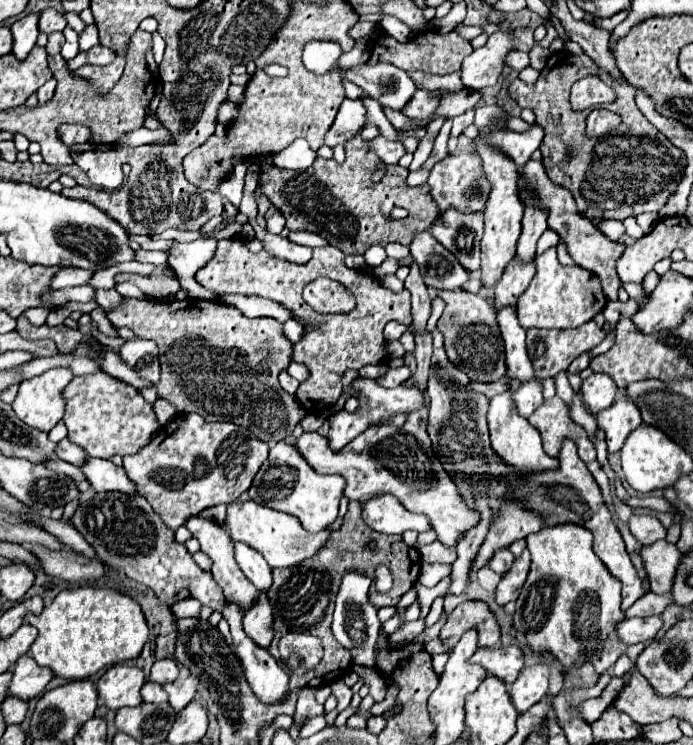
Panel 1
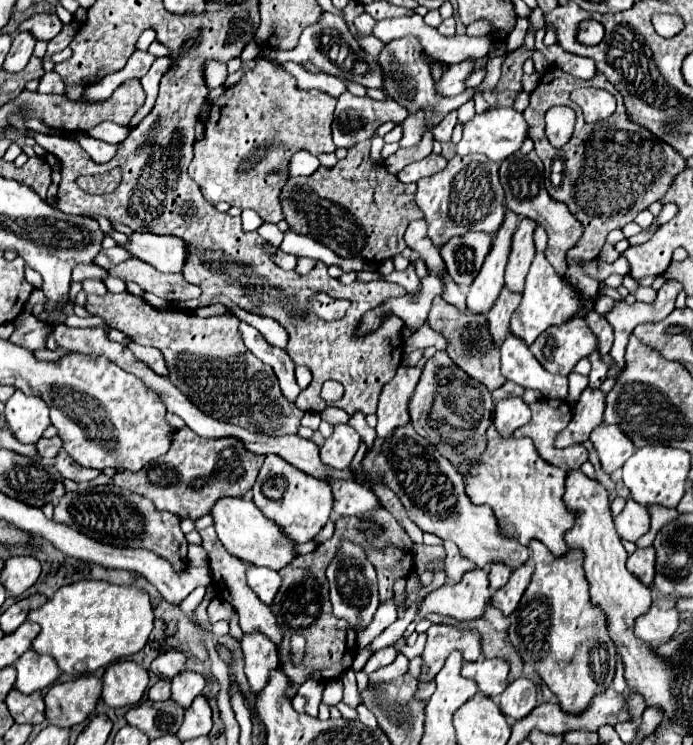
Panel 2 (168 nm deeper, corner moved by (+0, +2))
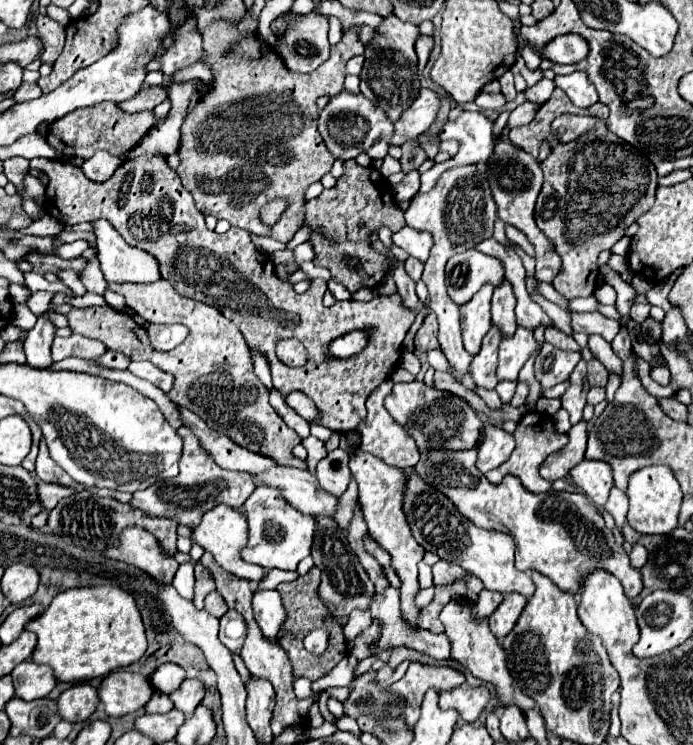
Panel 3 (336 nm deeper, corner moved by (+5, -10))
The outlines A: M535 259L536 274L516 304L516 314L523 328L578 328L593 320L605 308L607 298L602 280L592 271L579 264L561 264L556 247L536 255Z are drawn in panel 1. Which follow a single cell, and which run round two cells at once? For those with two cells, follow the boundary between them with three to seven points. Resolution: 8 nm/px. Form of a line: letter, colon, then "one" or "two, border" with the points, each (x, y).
A: one

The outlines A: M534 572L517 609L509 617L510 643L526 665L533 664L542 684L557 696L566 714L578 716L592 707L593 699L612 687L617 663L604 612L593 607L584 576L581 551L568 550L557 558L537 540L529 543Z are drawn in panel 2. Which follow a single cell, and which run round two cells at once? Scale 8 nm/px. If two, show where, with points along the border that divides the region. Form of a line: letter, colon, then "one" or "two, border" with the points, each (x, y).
A: one

